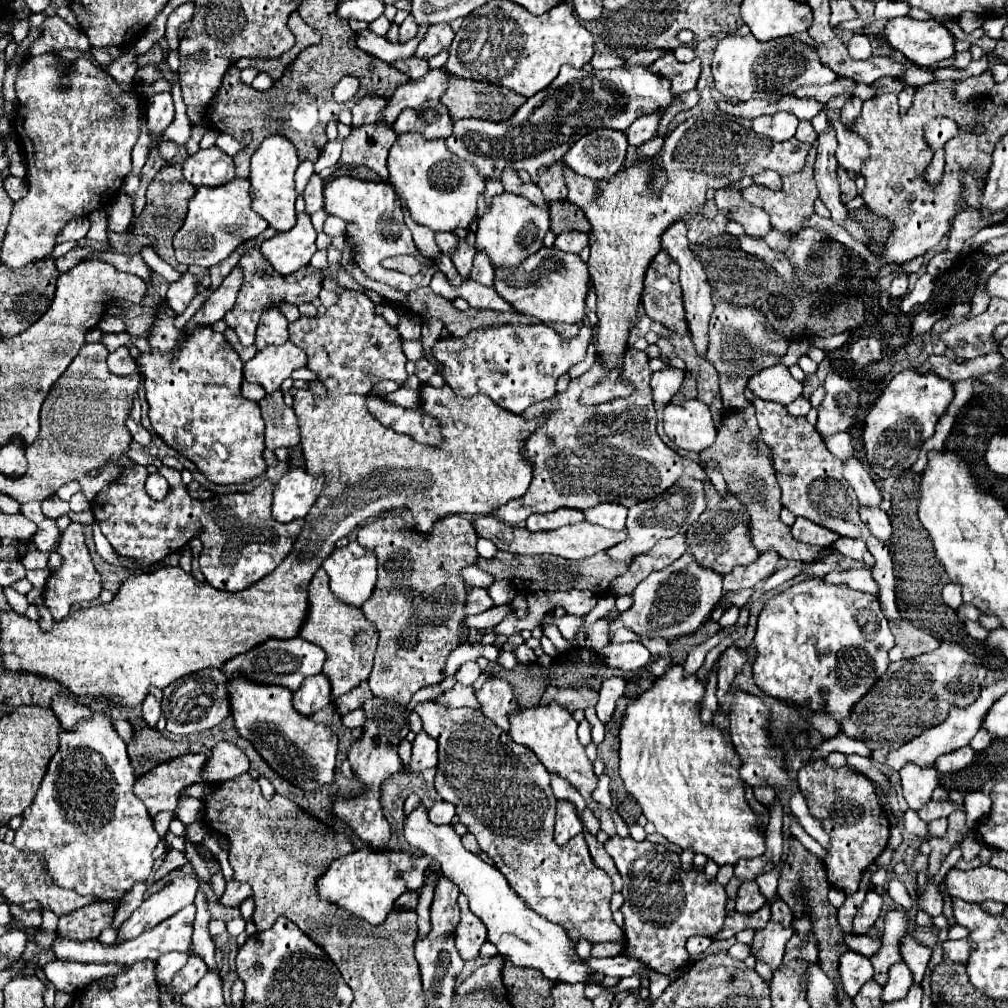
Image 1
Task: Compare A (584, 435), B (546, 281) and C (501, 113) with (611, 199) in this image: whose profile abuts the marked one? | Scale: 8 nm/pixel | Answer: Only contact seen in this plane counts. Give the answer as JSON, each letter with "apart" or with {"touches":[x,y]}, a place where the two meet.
{"A":{"touches":[605,378]},"B":{"touches":[589,272]},"C":"apart"}

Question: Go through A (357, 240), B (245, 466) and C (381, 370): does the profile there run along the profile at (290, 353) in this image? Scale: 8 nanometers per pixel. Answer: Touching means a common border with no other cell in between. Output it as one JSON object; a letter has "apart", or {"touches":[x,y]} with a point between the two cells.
{"A":"apart","B":{"touches":[242,372]},"C":{"touches":[300,348]}}

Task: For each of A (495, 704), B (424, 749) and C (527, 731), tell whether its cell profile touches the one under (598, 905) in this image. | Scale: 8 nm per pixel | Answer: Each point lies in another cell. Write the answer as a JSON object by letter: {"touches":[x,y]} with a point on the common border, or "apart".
{"A":{"touches":[491,720]},"B":{"touches":[436,742]},"C":{"touches":[530,750]}}

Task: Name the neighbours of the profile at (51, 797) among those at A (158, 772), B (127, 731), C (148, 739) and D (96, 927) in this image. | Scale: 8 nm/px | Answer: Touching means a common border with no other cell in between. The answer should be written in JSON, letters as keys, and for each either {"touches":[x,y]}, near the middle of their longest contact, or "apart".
{"A":{"touches":[141,798]},"B":{"touches":[118,733]},"C":{"touches":[130,761]},"D":{"touches":[109,900]}}

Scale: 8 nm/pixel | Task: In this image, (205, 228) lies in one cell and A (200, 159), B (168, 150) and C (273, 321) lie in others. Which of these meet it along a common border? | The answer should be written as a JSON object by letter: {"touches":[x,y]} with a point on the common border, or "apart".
{"A":{"touches":[218,185]},"B":"apart","C":"apart"}

